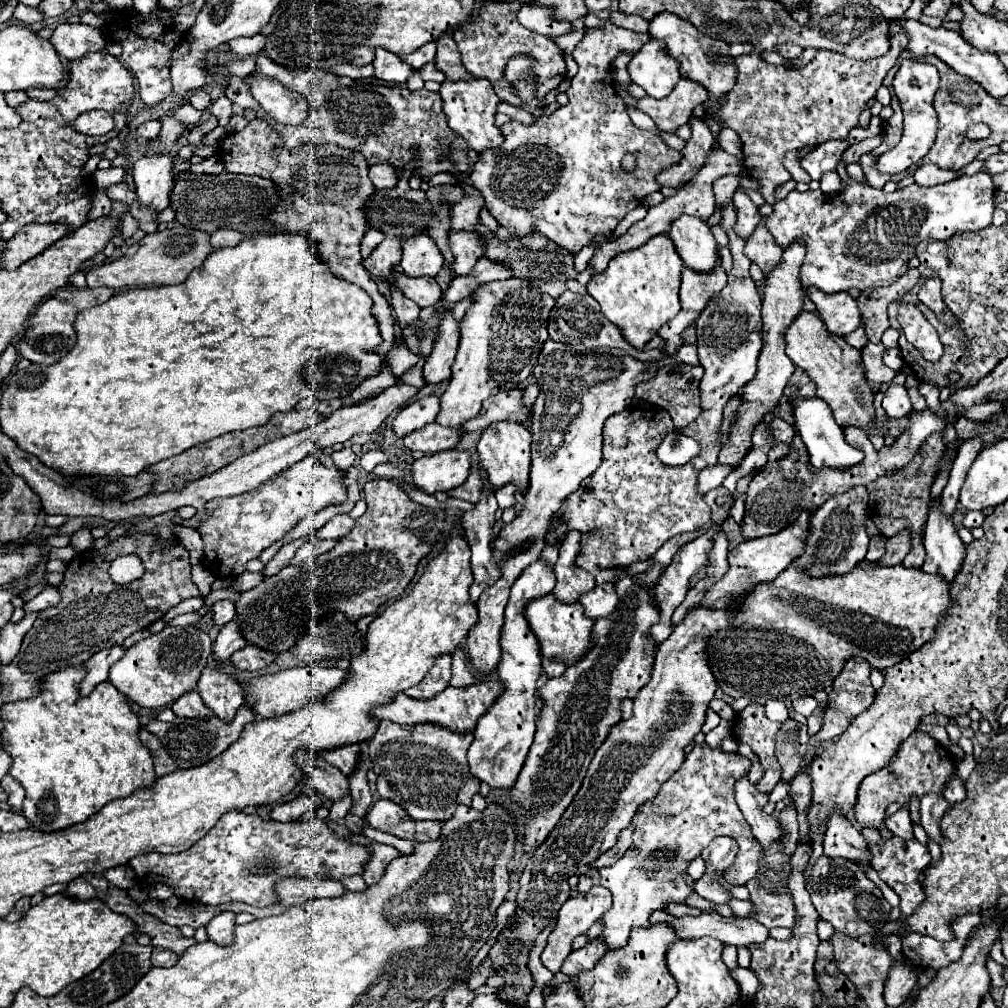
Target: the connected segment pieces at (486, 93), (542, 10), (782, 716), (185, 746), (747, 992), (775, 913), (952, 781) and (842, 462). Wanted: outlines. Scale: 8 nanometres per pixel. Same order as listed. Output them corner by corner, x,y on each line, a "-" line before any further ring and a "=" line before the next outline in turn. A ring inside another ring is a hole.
445,80
441,84
439,94
443,96
443,112
449,118
449,128
459,134
461,138
467,140
469,148
475,150
477,154
485,152
485,150
493,150
499,148
503,144
503,134
501,130
495,126
495,114
497,114
497,106
499,106
499,96
493,92
493,86
489,84
489,80
469,80
469,82
449,82
=
523,4
517,12
517,20
532,32
539,32
545,36
563,36
572,31
571,23
553,18
553,10
547,6
532,6
=
769,700
765,704
765,712
767,712
767,718
773,722
785,722
789,718
787,706
781,700
=
243,704
231,724
225,724
223,720
215,720
215,716
213,716
209,720
181,720
181,718
177,718
177,720
169,722
169,724
161,724
159,720
153,720
145,728
149,732
153,732
161,740
161,744
165,746
165,750
169,752
169,756
179,762
179,768
187,770
187,768
201,766
205,762
209,762
211,758
219,756
221,752
225,752
239,738
243,726
247,722
253,722
253,720
255,720
253,710
249,710
249,706
-
181,752
183,752
183,756
181,756
=
735,968
735,970
729,970
731,978
739,984
741,988
741,994
745,998
751,998
753,992
757,992
759,984
757,984
757,976
753,972
749,972
749,968
=
757,878
749,880
747,884
749,890
749,902
755,906
753,914
749,914
753,920
761,922
767,928
793,928
795,924
795,908
793,908
793,898
783,892
767,892
=
953,772
953,776
949,778
949,782
945,784
945,790
943,790
943,796
949,804
957,804
961,800
965,800
965,784
963,780
957,776
957,772
=
799,398
795,406
795,428
807,446
809,462
815,468
851,468
863,460
863,452
849,446
843,438
843,428
833,420
831,408
819,398

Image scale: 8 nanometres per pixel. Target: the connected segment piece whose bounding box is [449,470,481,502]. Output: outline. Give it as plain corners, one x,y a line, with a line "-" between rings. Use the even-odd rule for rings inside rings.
473,470
469,474
469,478
465,480
465,484
461,484
461,488
455,488
453,492
449,492
451,498
463,498
469,502
477,502
479,500
479,492
481,492
481,476
477,470

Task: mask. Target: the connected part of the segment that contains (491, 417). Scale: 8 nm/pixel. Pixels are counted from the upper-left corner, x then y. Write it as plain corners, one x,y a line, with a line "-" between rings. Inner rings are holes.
509,390
509,392
499,392
485,400
479,416
471,418
469,422
463,424
465,430
485,430
491,422
497,420
517,420
525,422
529,418
529,410
521,404
523,390

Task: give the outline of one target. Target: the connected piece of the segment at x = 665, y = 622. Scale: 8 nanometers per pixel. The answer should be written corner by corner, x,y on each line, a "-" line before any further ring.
713,524
707,534
703,534
701,538
697,538
697,540
685,544
685,546
673,556
673,562
671,562
671,564
665,568
665,572
661,574
661,578
659,578
659,582
657,582
657,586
655,586
655,592
653,592
653,604
657,606
661,618
659,618
657,624
653,624
653,626
649,628
649,638
653,640
655,646
659,646
663,640
667,640
669,634
673,632
673,628
671,628
671,614
673,614
673,610
683,602
683,598
685,598
685,594
687,594
687,590
689,590
689,578
691,578
699,568
705,568
705,566
707,566
707,556
709,556
709,550
711,550
711,546
713,546
711,538
713,538
713,534
715,534
719,528
721,528
721,526

